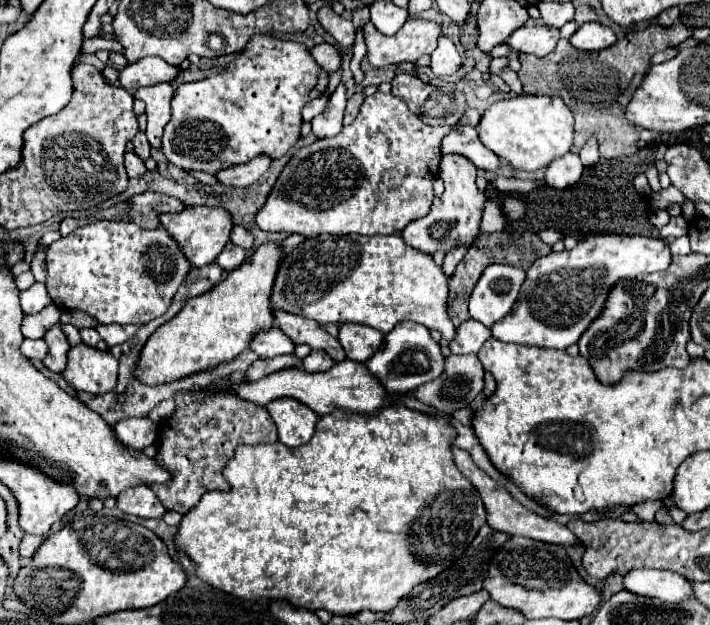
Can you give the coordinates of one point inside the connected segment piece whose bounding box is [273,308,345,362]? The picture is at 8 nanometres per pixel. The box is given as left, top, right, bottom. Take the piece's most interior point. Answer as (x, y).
(302, 331)

